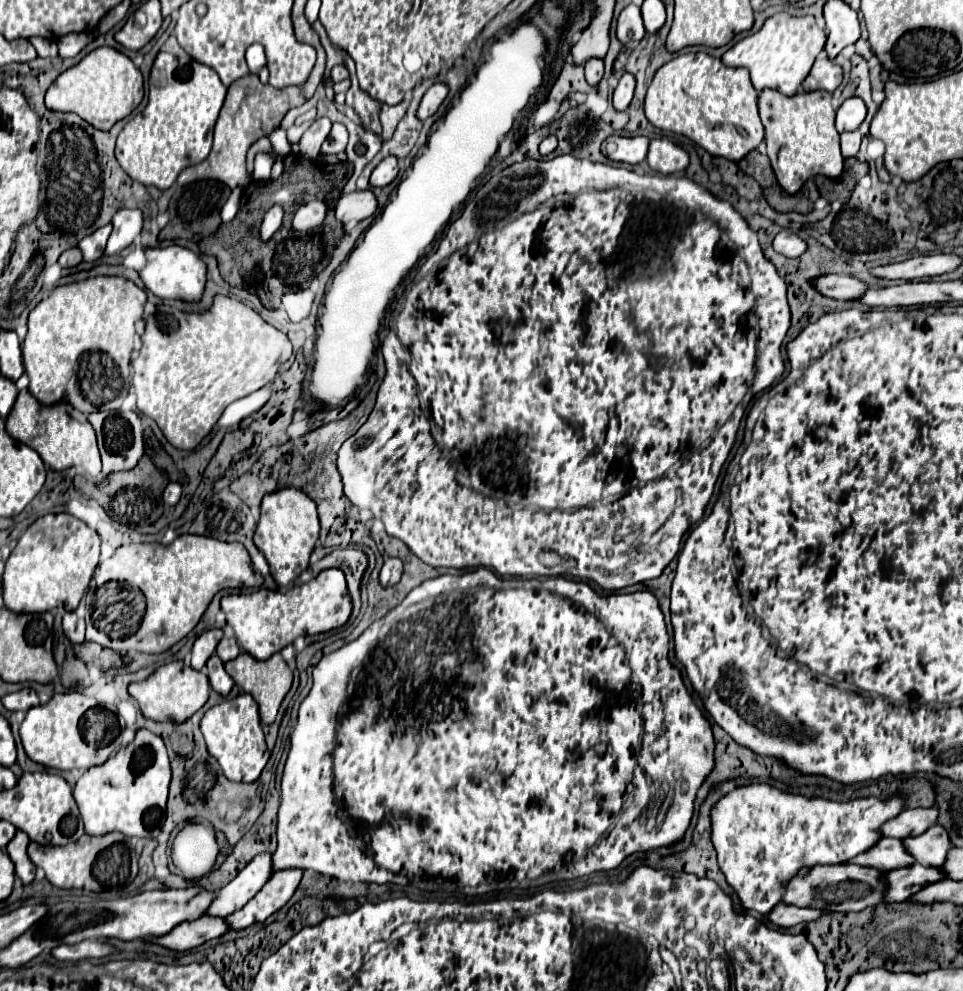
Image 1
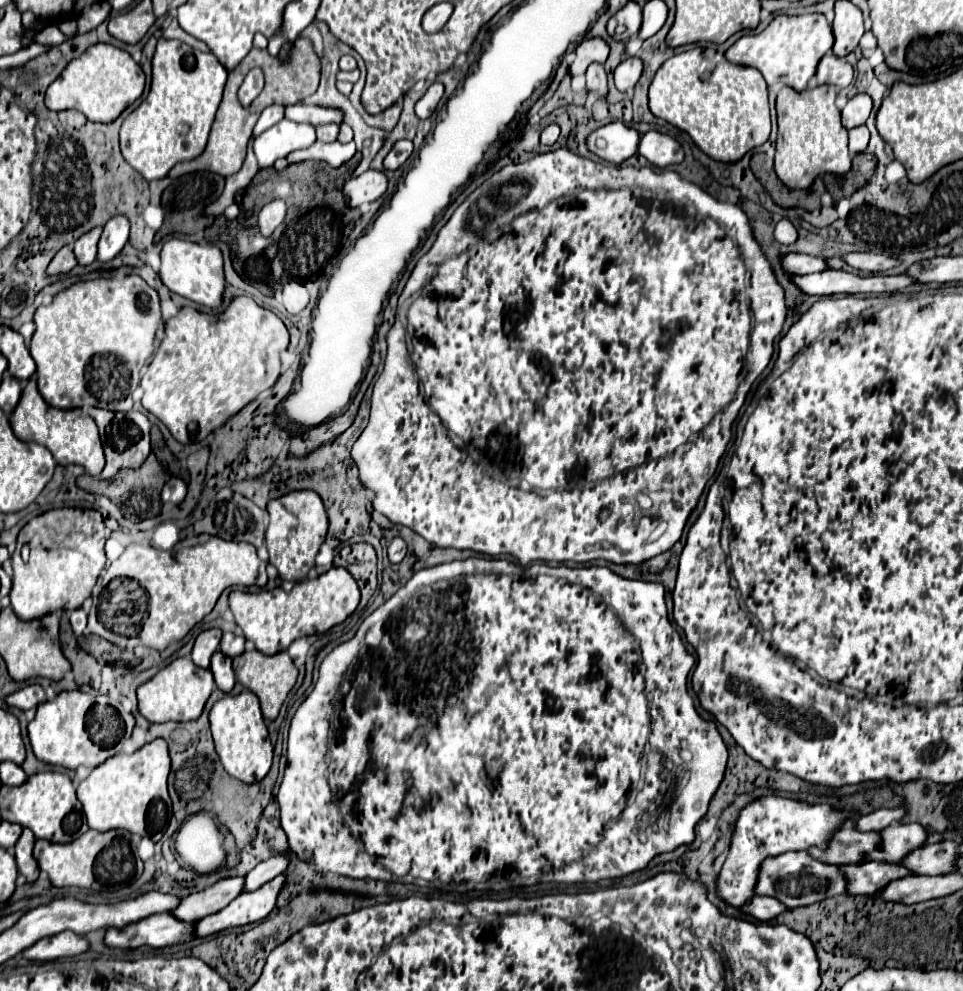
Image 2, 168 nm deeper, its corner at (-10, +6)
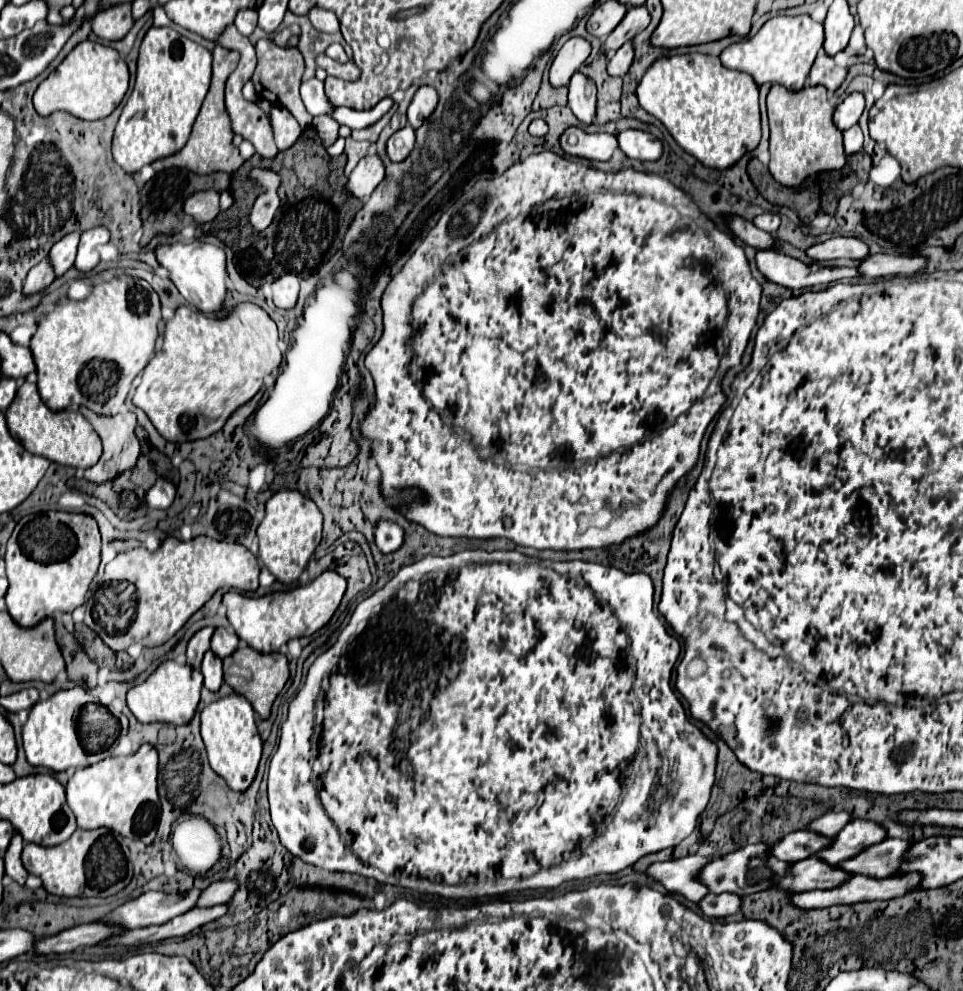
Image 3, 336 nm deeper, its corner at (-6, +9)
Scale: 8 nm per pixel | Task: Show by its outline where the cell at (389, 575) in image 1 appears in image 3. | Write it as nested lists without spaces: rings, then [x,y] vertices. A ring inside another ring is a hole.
[[[378,519],[376,521],[376,535],[374,535],[376,547],[382,553],[392,553],[396,549],[400,549],[400,545],[404,543],[404,531],[398,523],[394,521],[386,521],[386,519]]]

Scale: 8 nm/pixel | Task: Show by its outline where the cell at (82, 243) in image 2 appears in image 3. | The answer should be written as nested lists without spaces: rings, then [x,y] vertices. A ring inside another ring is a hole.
[[[70,233],[66,235],[64,239],[56,241],[48,253],[48,259],[52,263],[52,269],[54,269],[54,275],[56,279],[62,277],[74,263],[76,259],[76,247],[78,247],[78,237],[80,233]]]

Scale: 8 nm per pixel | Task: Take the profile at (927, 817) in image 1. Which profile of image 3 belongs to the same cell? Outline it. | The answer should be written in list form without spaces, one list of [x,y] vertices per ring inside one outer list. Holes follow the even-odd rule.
[[[828,811],[824,813],[822,817],[810,821],[806,825],[806,829],[810,831],[816,831],[818,835],[824,835],[824,837],[830,837],[830,835],[836,835],[848,821],[852,821],[852,817],[846,813],[846,811]]]

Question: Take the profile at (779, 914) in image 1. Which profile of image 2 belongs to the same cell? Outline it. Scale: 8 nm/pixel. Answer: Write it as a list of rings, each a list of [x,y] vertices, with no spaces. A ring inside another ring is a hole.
[[[756,896],[752,900],[750,906],[744,906],[742,908],[746,914],[752,914],[756,920],[762,920],[762,922],[768,922],[768,920],[774,920],[776,916],[784,914],[788,908],[782,904],[782,902],[776,902],[776,898],[768,898],[768,896]]]

